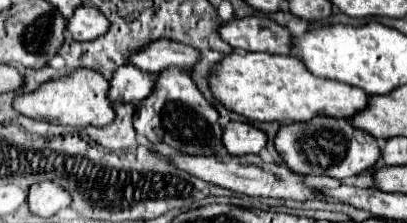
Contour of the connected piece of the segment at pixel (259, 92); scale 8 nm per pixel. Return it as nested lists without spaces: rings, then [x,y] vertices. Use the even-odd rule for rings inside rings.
[[[233,53],[217,65],[211,75],[213,95],[231,111],[249,121],[299,123],[311,121],[315,115],[333,119],[351,119],[369,105],[369,97],[359,87],[349,87],[331,79],[315,77],[301,59],[291,55],[269,53]]]

